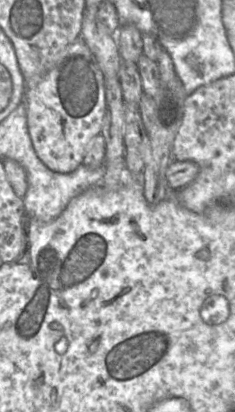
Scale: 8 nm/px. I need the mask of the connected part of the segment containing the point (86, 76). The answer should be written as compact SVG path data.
M80 37L62 51L61 60L33 88L26 89L23 103L28 133L40 161L57 173L76 170L90 140L101 133L105 113L104 75Z

